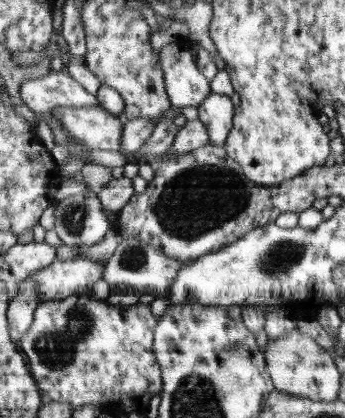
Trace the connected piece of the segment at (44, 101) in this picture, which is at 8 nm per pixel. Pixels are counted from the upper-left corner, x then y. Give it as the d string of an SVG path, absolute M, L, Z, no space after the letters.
M50 70L47 76L40 79L26 79L21 83L19 92L23 103L27 105L33 114L40 117L48 117L52 109L60 106L92 108L99 105L98 99L96 99L94 95L90 95L90 93L65 70Z

